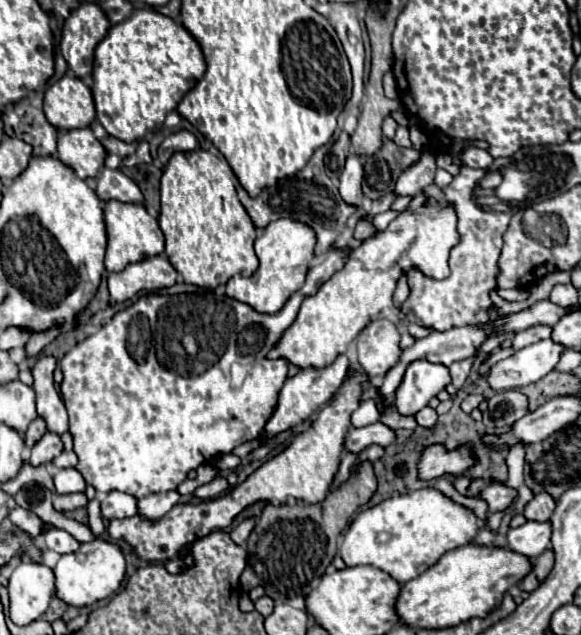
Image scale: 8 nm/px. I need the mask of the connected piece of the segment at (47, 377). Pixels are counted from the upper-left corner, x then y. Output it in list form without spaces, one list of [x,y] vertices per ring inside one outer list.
[[[43,357],[33,367],[33,379],[35,379],[35,395],[37,395],[37,413],[47,423],[47,431],[63,435],[67,431],[67,411],[63,405],[61,395],[57,393],[53,385],[53,371],[57,367],[57,361],[53,357]]]

